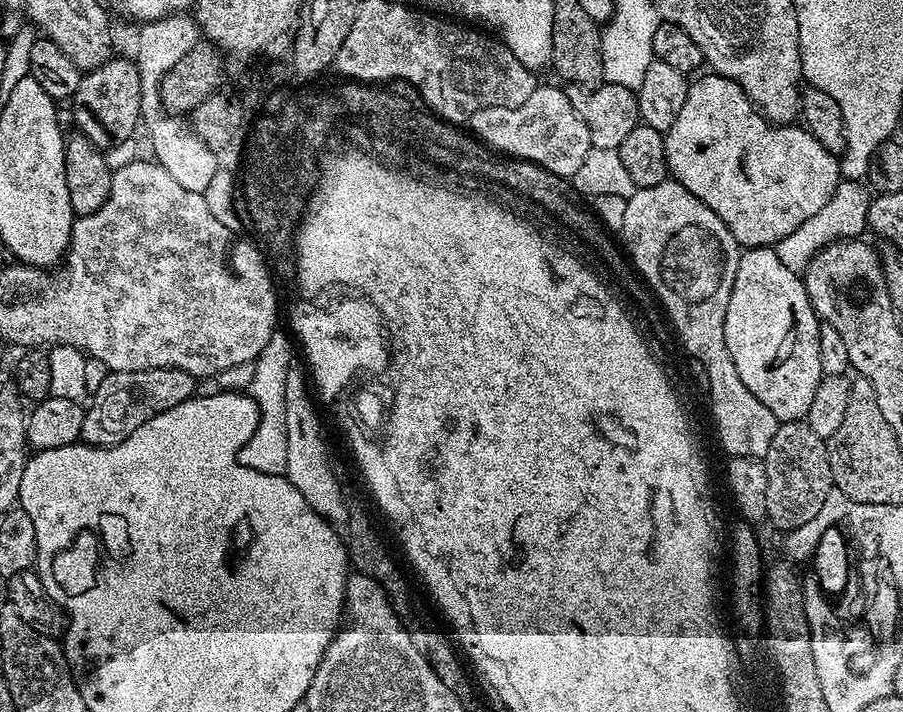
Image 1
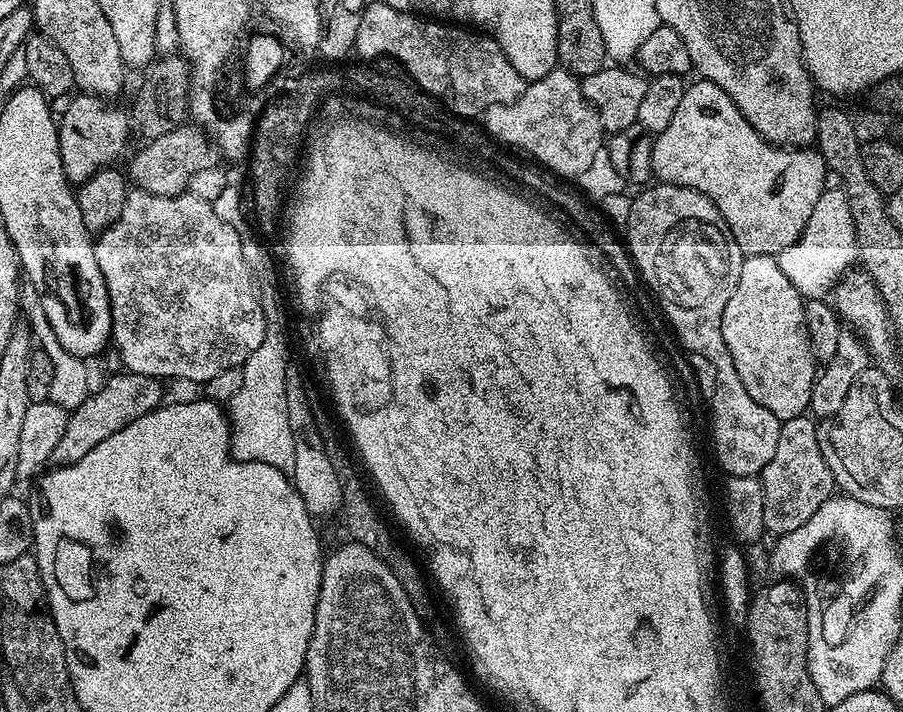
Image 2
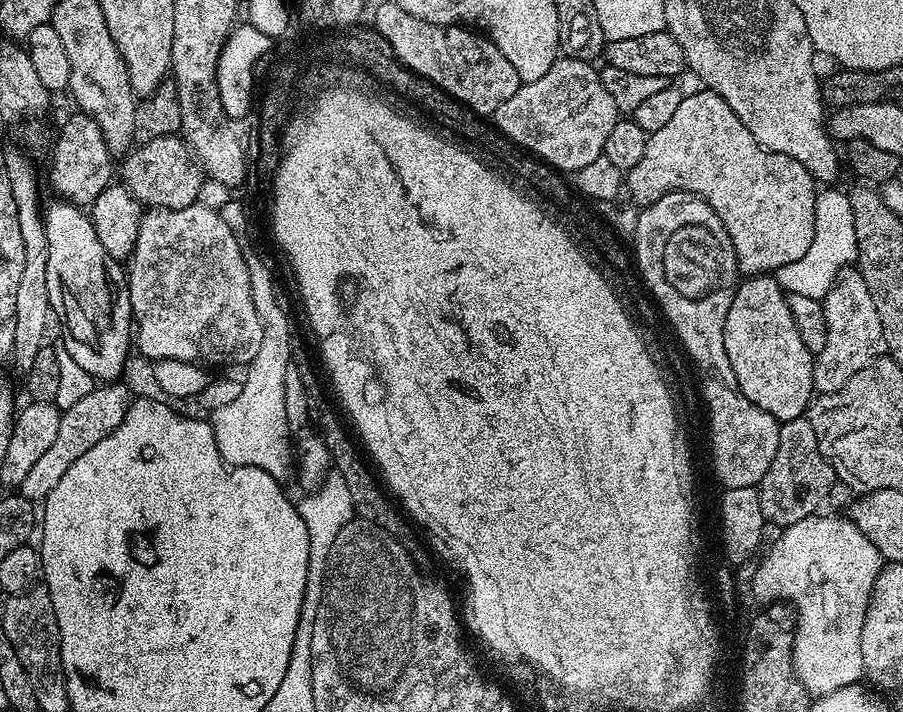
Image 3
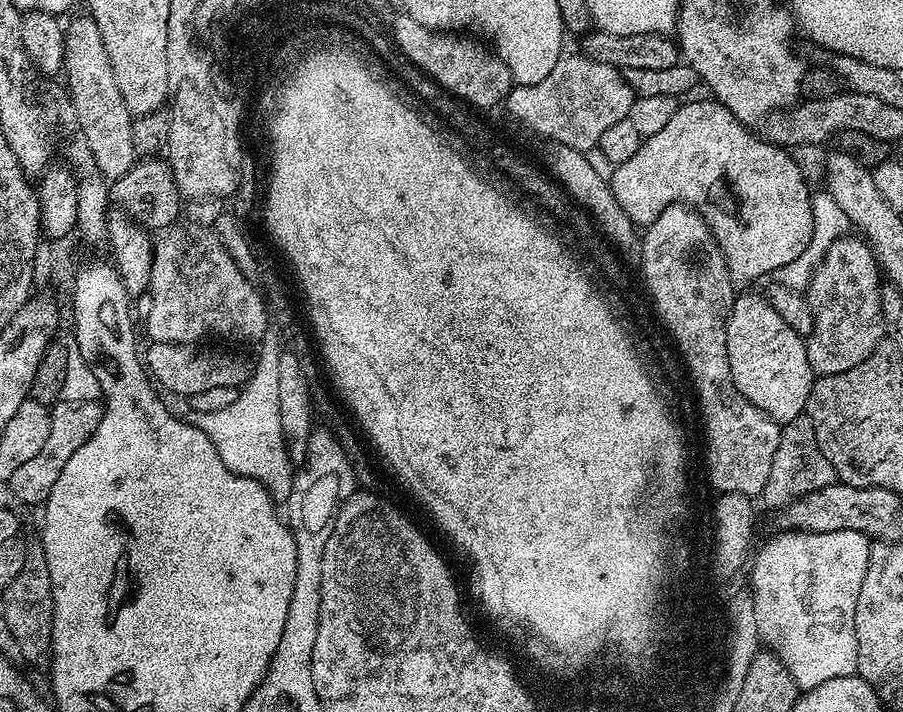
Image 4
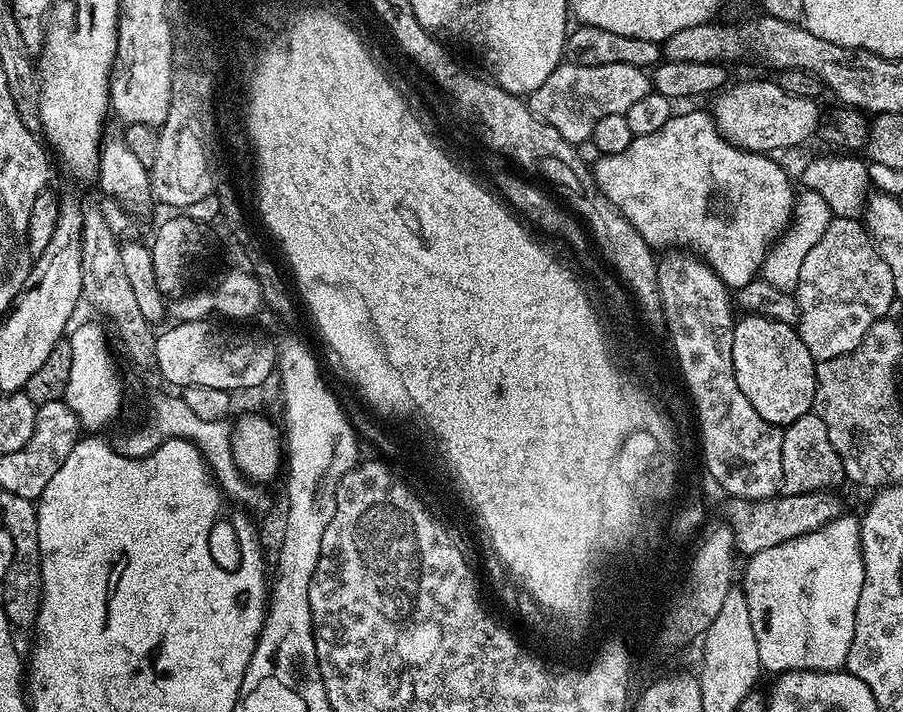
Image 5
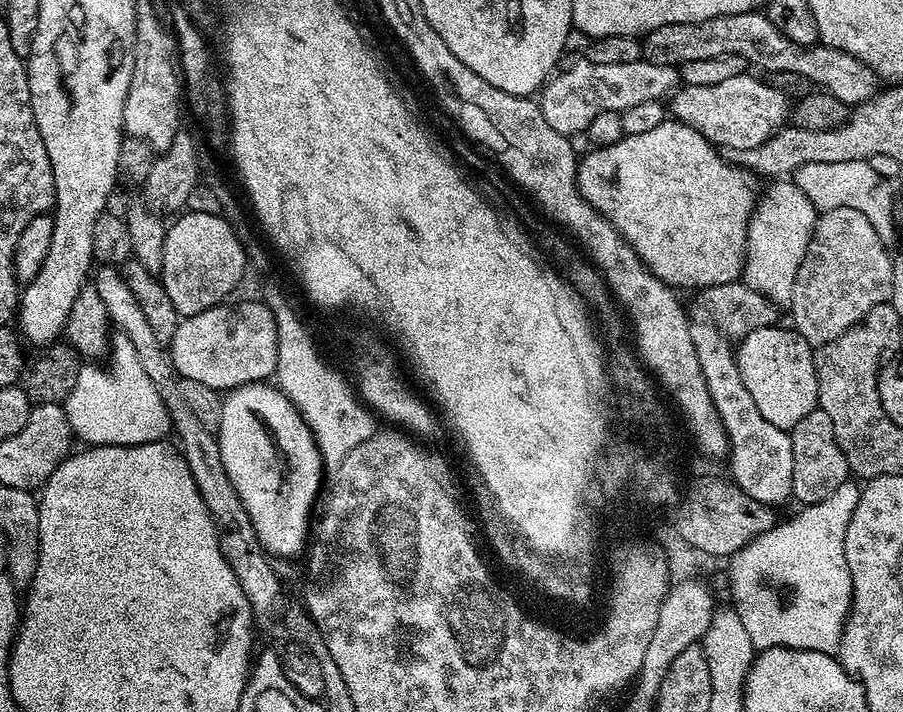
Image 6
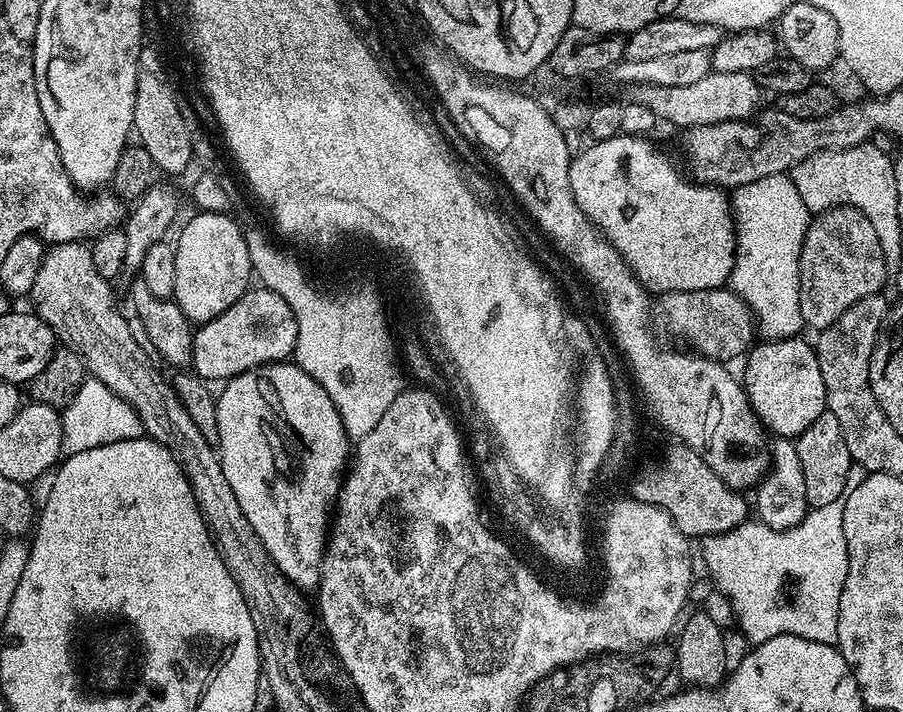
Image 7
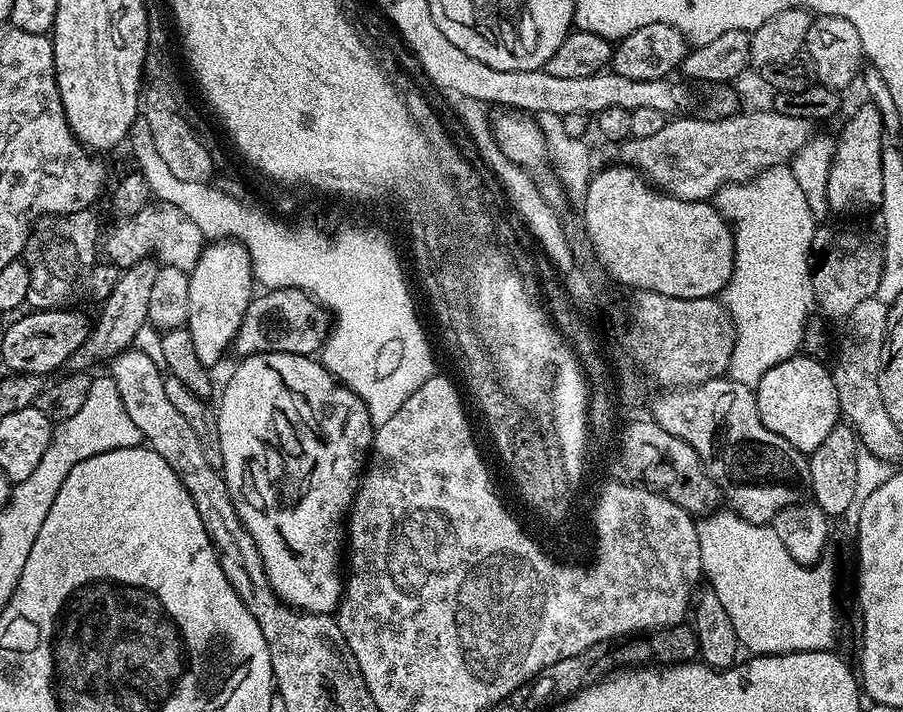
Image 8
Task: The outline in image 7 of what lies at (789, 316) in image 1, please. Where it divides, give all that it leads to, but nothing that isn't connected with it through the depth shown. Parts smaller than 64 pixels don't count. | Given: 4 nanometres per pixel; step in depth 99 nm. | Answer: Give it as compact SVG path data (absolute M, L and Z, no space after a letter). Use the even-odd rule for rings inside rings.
M764 340L747 353L747 360L742 375L744 390L757 420L769 433L777 432L775 435L780 438L801 436L806 426L827 409L826 382L822 382L816 350L809 341Z

